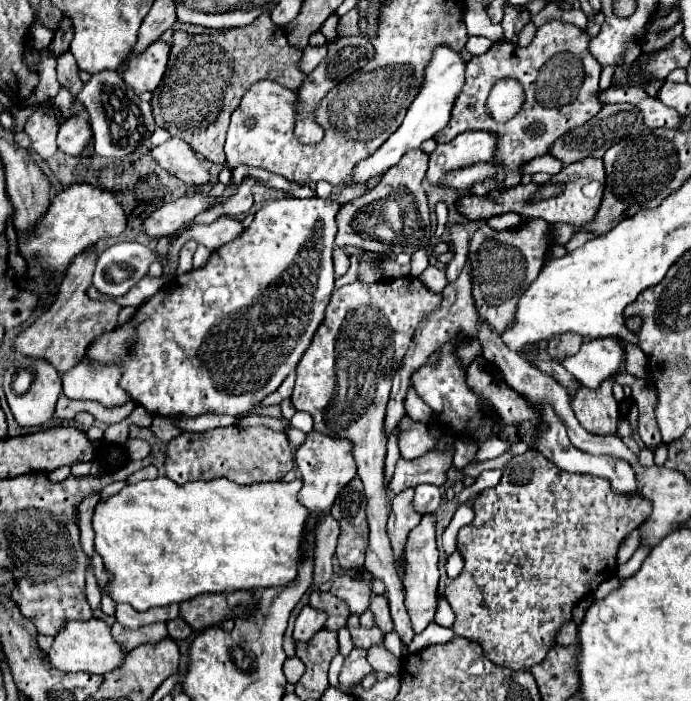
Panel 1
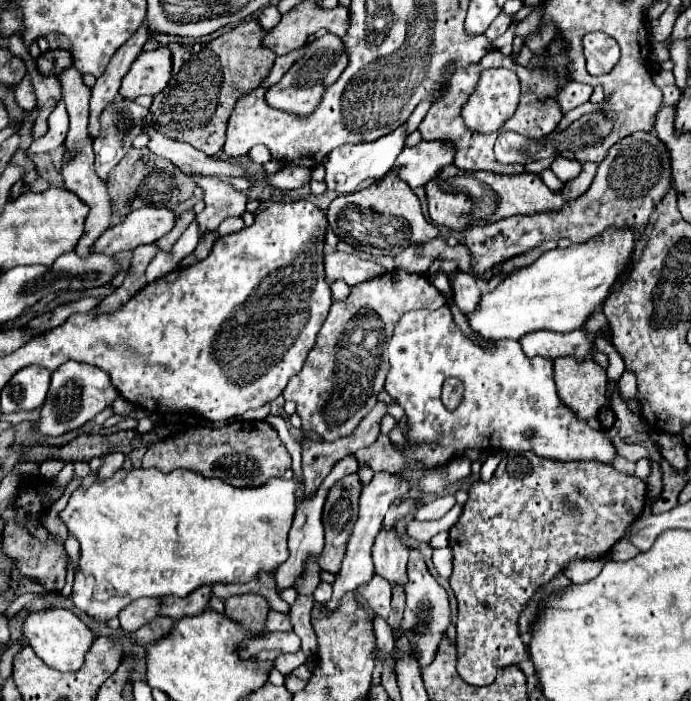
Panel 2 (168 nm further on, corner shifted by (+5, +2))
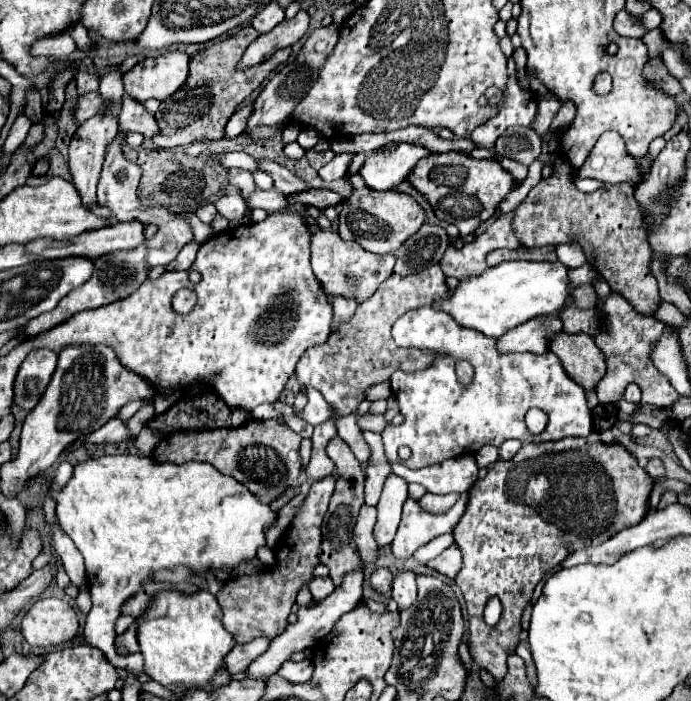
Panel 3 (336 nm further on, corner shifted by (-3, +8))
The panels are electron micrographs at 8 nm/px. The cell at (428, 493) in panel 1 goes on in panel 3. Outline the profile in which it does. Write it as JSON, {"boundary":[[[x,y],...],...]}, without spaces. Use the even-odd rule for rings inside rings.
{"boundary":[[[390,474],[378,502],[378,522],[374,526],[374,536],[378,546],[386,546],[394,540],[394,534],[400,524],[402,504],[406,502],[406,498],[408,494],[402,490],[402,478]]]}

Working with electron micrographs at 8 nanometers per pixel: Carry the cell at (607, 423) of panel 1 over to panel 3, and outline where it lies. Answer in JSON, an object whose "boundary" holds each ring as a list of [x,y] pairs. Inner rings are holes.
{"boundary":[[[562,332],[550,340],[550,352],[560,358],[566,374],[588,392],[594,392],[594,386],[606,374],[606,358],[594,338],[586,334],[570,336]]]}

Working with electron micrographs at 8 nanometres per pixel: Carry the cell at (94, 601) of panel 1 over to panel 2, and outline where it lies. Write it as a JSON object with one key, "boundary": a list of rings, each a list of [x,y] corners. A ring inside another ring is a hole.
{"boundary":[[[121,452],[107,454],[103,458],[103,464],[98,471],[97,479],[104,480],[104,478],[110,478],[110,476],[113,476],[114,472],[122,467],[124,460],[125,455]]]}

